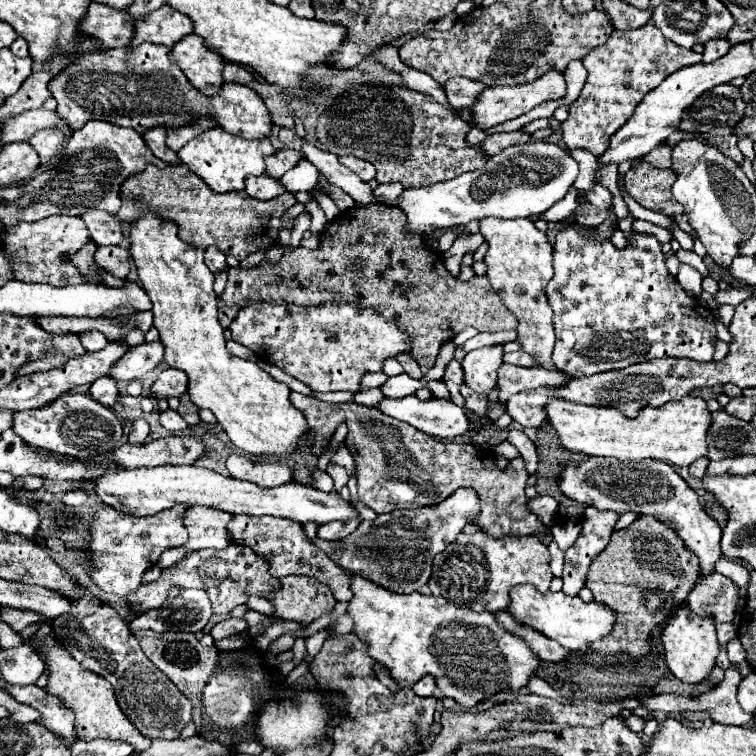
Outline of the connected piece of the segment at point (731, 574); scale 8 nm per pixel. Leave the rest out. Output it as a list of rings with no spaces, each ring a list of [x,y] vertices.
[[[720,558],[716,562],[716,572],[728,576],[734,584],[740,586],[740,602],[738,602],[738,610],[744,606],[744,598],[746,598],[746,584],[748,584],[748,570],[746,566],[738,564],[738,562],[732,562],[728,558]]]

